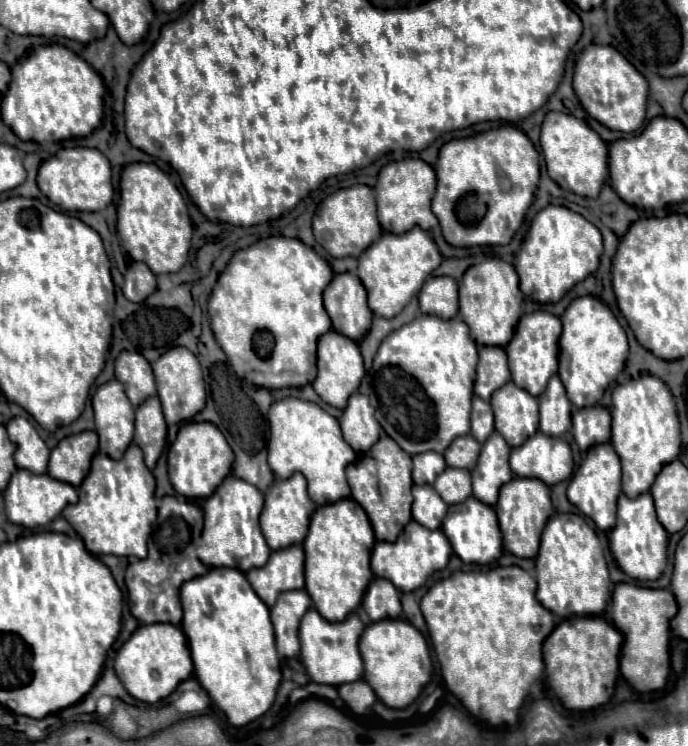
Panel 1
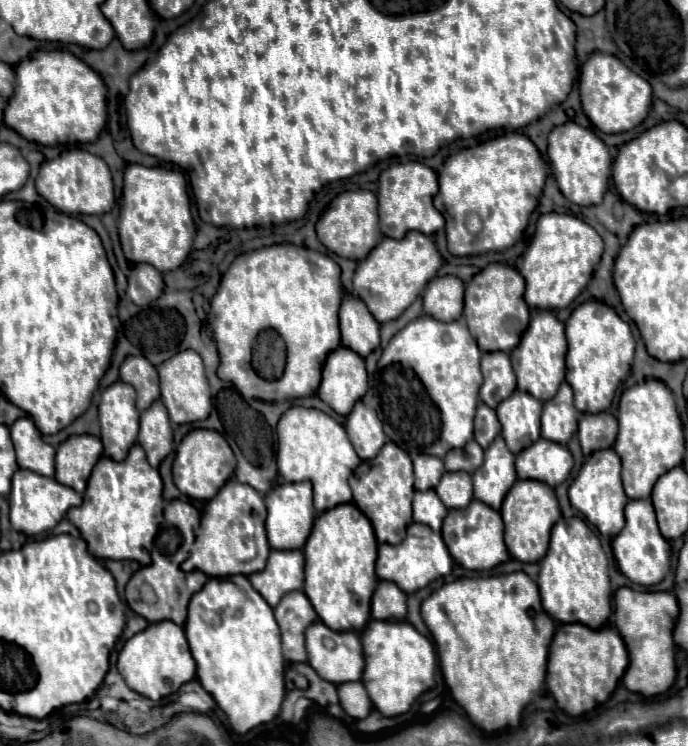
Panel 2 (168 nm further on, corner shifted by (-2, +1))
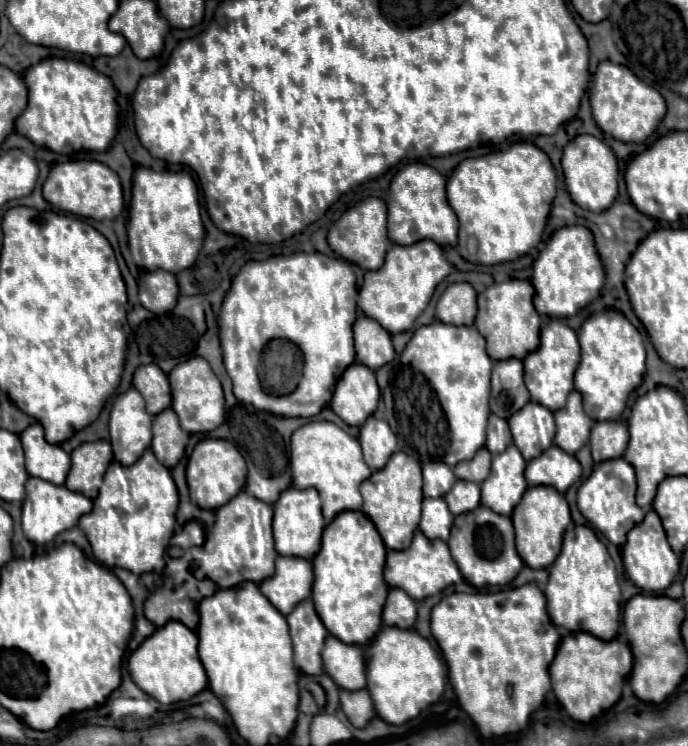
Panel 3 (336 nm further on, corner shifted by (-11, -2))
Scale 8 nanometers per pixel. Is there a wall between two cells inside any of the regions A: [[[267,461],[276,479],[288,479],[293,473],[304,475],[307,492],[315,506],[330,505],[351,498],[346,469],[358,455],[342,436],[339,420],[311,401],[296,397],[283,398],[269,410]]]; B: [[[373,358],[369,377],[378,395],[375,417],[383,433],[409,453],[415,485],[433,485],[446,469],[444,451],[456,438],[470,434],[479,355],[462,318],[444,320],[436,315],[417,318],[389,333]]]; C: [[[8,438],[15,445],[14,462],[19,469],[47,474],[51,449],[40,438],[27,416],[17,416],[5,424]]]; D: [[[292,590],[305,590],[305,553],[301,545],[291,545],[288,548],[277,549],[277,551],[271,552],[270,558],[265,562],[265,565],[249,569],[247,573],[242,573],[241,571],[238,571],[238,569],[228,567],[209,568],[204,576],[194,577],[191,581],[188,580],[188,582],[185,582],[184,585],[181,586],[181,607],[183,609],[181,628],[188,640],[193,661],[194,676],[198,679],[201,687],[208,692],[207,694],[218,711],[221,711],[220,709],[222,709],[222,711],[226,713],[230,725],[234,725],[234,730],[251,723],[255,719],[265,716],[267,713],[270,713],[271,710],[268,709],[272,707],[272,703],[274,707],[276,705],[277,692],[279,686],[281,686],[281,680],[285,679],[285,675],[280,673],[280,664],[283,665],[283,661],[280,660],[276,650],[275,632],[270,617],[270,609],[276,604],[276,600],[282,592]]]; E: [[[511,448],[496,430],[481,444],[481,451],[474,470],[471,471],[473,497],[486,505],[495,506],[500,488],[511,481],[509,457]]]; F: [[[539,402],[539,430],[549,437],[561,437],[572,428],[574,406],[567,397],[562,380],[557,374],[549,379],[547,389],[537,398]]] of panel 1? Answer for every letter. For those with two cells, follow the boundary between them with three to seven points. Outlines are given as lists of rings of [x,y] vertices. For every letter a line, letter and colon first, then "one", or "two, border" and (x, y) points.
A: one
B: two, border (442, 454), (427, 450), (411, 456)
C: one
D: two, border (245, 573), (244, 576), (251, 588), (270, 608)
E: one
F: one

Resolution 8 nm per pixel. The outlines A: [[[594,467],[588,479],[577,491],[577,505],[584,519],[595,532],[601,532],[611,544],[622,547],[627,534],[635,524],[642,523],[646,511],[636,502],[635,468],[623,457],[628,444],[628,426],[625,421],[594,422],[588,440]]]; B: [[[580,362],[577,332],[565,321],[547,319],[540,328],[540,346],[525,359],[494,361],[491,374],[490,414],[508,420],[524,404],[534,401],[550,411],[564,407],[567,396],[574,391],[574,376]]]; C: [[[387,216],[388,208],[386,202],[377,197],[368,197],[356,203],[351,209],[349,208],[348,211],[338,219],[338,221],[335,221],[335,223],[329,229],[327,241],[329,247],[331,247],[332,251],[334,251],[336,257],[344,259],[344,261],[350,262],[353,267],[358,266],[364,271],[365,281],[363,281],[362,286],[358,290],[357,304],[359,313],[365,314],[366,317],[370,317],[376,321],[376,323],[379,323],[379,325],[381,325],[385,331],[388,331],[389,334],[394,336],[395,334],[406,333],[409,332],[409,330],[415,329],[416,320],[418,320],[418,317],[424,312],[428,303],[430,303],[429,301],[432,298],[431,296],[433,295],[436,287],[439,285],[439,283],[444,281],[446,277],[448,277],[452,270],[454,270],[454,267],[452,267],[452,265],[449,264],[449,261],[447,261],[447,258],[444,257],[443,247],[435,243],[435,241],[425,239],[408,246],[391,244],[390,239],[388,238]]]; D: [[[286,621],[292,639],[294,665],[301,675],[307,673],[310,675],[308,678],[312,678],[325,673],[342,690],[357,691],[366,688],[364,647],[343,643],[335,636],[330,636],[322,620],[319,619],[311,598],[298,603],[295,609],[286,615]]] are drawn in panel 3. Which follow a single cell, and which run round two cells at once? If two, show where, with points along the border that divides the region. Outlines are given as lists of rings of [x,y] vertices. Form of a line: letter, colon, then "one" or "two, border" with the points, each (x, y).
A: two, border (622, 456), (604, 459), (594, 464)
B: two, border (522, 360), (523, 382), (530, 399)
C: two, border (391, 244), (383, 256), (382, 265), (374, 270), (364, 271)
D: two, border (329, 635), (321, 649), (321, 661), (324, 672)

